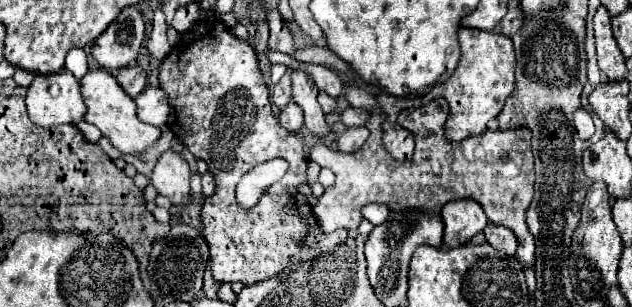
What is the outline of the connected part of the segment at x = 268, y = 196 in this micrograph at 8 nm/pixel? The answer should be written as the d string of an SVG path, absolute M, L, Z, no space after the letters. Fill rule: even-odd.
M207 16L197 22L189 32L181 34L171 54L159 66L159 82L169 98L169 106L175 116L175 126L169 126L173 134L187 146L187 150L197 158L205 160L209 172L215 176L215 192L211 198L207 196L201 208L201 232L209 244L211 272L217 282L241 282L243 286L251 286L263 280L271 280L281 274L287 266L295 266L301 262L301 252L297 248L299 240L307 234L321 236L315 216L311 214L311 206L299 206L299 186L305 184L307 158L303 150L303 140L297 134L281 128L275 118L269 102L269 90L263 82L255 50L251 44L231 36L215 16ZM283 158L289 162L289 168L281 180L269 186L259 204L251 210L243 210L235 202L235 186L245 172L249 172L255 164Z

